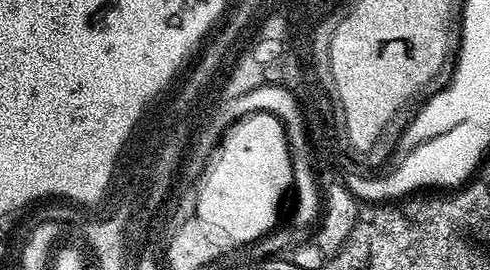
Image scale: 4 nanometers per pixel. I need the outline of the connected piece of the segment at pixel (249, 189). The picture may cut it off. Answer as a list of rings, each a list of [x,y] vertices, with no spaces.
[[[248,114],[220,135],[217,149],[221,151],[218,162],[213,171],[209,171],[205,188],[201,191],[201,215],[236,238],[251,238],[262,230],[272,231],[278,225],[277,209],[281,206],[281,197],[290,193],[293,184],[293,157],[289,155],[289,141],[285,139],[283,123],[273,114]]]

